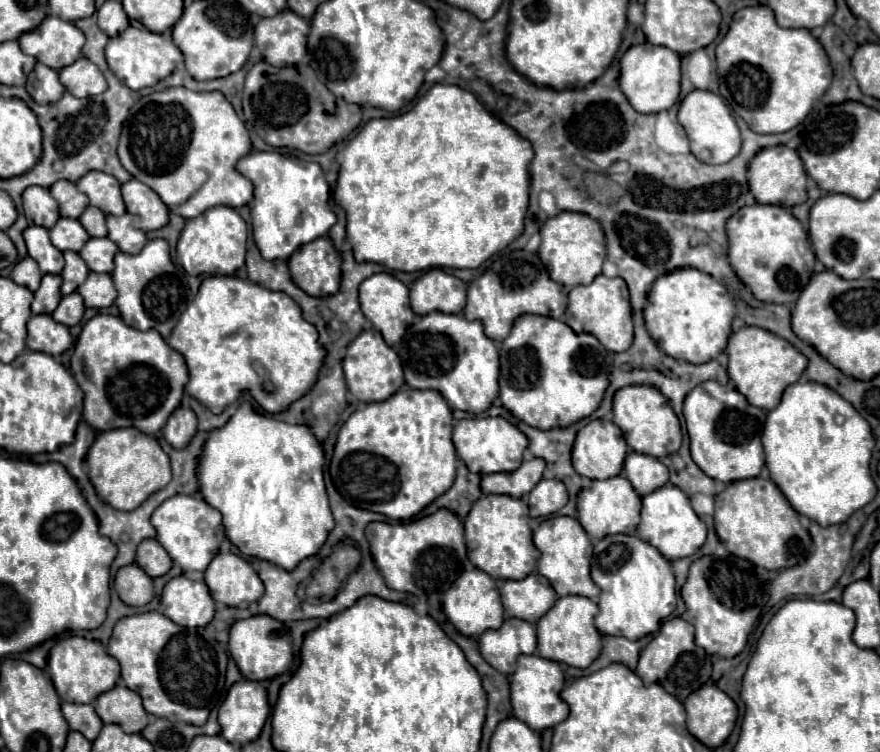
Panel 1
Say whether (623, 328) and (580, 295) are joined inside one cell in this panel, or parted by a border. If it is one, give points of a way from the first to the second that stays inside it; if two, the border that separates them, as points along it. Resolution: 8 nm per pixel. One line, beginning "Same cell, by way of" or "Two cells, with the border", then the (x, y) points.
Same cell, by way of (588, 315)

